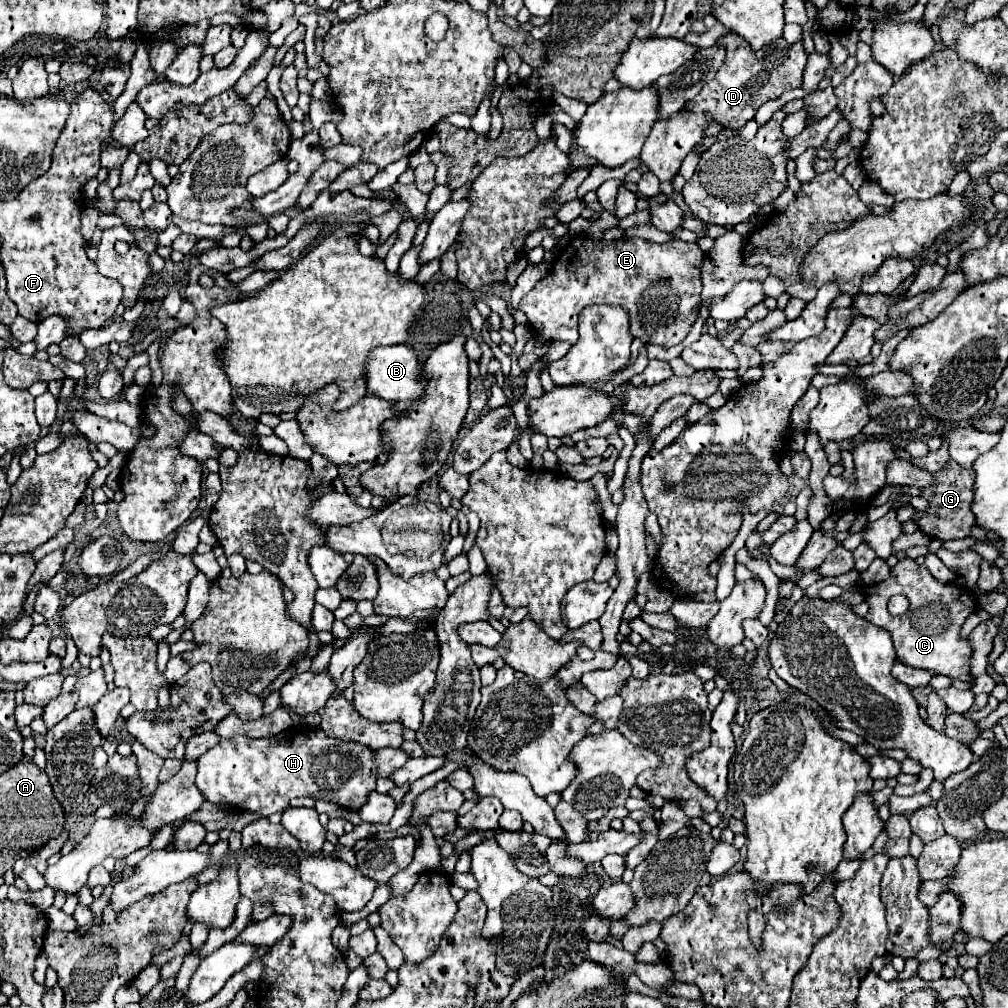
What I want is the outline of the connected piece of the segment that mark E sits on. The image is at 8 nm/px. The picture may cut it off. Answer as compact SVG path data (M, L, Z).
M587 236L573 238L557 256L553 264L553 272L549 272L543 280L535 284L531 292L527 292L519 304L519 310L527 314L527 320L535 332L535 336L545 338L547 342L567 340L575 344L579 340L577 334L577 316L589 304L619 304L629 310L631 318L631 334L645 344L661 344L675 346L685 340L693 322L697 320L697 304L701 302L701 262L703 252L693 242L669 240L665 244L645 242L639 238L619 238L619 240L591 240Z

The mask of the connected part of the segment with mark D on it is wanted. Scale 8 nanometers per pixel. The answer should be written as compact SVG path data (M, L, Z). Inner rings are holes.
M729 32L717 40L717 46L725 48L723 66L719 68L717 76L707 82L707 86L703 86L699 98L687 102L683 110L705 112L725 128L741 128L755 118L755 112L761 104L779 98L785 90L799 88L807 64L807 52L801 42L795 42L789 48L783 38L777 38L771 44L763 46L759 52L753 52L747 42L743 42L743 38Z

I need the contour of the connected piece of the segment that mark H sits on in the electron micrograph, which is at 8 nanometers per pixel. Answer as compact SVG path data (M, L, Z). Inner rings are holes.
M319 728L287 730L275 738L259 740L235 736L221 740L199 756L195 786L211 804L233 804L239 810L249 810L259 816L281 812L299 796L311 796L341 806L343 786L343 796L351 804L347 810L359 810L367 800L367 794L375 790L375 760L373 750L355 742L327 738Z

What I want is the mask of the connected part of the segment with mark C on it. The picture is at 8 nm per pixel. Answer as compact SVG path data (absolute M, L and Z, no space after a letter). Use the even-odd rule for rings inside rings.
M901 558L897 566L891 568L887 580L865 586L863 594L865 602L869 604L865 620L891 634L899 662L913 668L931 670L935 674L943 674L955 680L969 680L971 650L969 642L959 638L959 632L965 618L975 610L977 604L973 594L965 586L941 584L931 576L925 566L917 566L911 558ZM893 594L907 596L909 612L905 616L889 614L887 604Z

